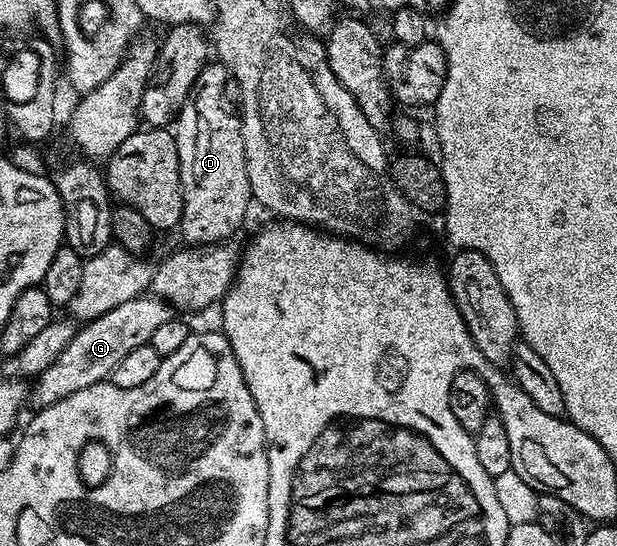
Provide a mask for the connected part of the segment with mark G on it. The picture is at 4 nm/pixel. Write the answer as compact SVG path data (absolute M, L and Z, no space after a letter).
M151 293L139 295L134 301L126 301L123 305L118 305L118 309L110 309L110 313L102 313L102 317L85 322L82 331L77 330L72 336L72 341L68 348L62 353L62 357L46 369L35 384L31 392L30 399L37 408L49 407L52 403L62 401L64 397L70 397L72 393L78 393L80 389L86 389L95 383L103 383L111 380L114 369L118 369L119 363L132 352L138 349L138 345L151 343L154 333L162 326L162 321L170 317L170 308L162 299L157 299Z

